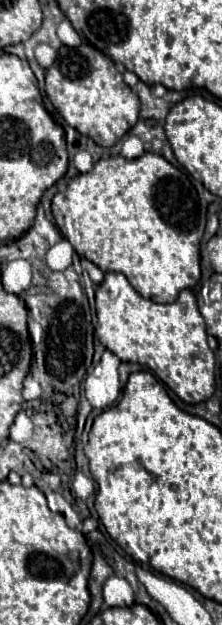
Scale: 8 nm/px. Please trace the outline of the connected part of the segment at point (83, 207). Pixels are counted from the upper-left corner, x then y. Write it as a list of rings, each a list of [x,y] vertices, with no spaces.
[[[146,152],[142,154],[140,158],[134,158],[134,160],[126,160],[124,156],[110,156],[110,158],[102,158],[94,164],[94,170],[86,172],[86,174],[78,174],[66,188],[64,194],[56,194],[54,200],[52,200],[52,214],[56,218],[56,224],[62,232],[62,236],[74,246],[74,250],[84,256],[86,260],[94,262],[102,272],[122,272],[128,282],[134,286],[134,290],[144,296],[144,298],[150,298],[150,300],[156,300],[156,302],[174,302],[180,294],[180,290],[184,288],[192,288],[198,280],[200,280],[200,240],[202,240],[202,234],[204,234],[204,226],[206,226],[206,208],[198,204],[198,194],[196,194],[196,188],[194,184],[190,182],[190,178],[176,168],[172,166],[170,162],[166,162],[166,204],[164,204],[164,192],[160,192],[160,184],[162,184],[162,166],[164,166],[164,158],[160,154],[154,154],[154,152]]]

